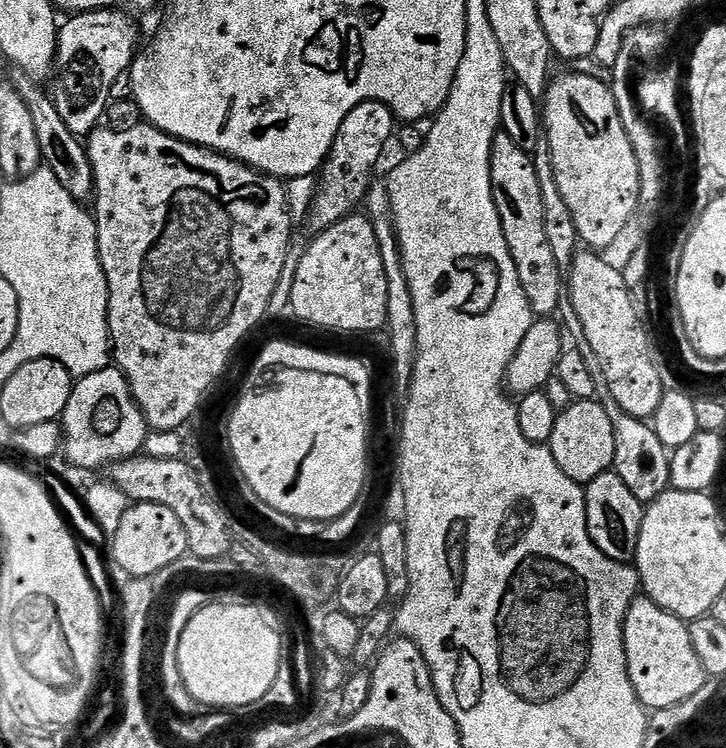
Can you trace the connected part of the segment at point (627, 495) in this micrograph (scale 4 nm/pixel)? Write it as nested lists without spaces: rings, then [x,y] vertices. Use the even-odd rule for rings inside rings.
[[[615,471],[598,474],[598,478],[594,478],[594,482],[584,488],[584,497],[588,533],[594,546],[598,546],[606,558],[614,558],[614,562],[632,564],[636,559],[638,538],[642,534],[645,505],[626,487]]]

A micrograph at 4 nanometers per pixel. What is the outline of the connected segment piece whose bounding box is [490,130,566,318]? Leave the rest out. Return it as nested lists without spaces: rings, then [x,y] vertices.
[[[502,130],[497,131],[490,150],[490,178],[494,206],[498,208],[498,218],[502,222],[502,234],[506,238],[510,258],[514,258],[514,270],[518,270],[518,282],[522,282],[532,315],[536,318],[555,317],[559,310],[559,294],[566,289],[566,284],[543,229],[542,191],[538,176],[530,153],[522,150],[522,146],[518,146],[518,142],[512,141],[510,134]]]

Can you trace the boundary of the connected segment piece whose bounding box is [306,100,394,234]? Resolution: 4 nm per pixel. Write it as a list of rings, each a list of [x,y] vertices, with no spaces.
[[[367,100],[354,106],[354,110],[346,114],[328,156],[318,169],[320,181],[315,181],[315,196],[306,219],[306,224],[313,228],[313,233],[319,234],[334,226],[342,218],[353,215],[365,203],[368,187],[374,181],[372,171],[384,152],[384,143],[388,139],[391,141],[393,136],[394,117],[390,108],[382,102]]]

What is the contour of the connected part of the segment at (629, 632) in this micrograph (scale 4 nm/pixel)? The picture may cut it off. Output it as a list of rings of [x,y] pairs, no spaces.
[[[653,600],[632,601],[624,619],[624,645],[630,682],[645,709],[655,710],[683,702],[705,682],[702,662],[698,662],[698,654],[694,654],[687,623],[662,610]]]

